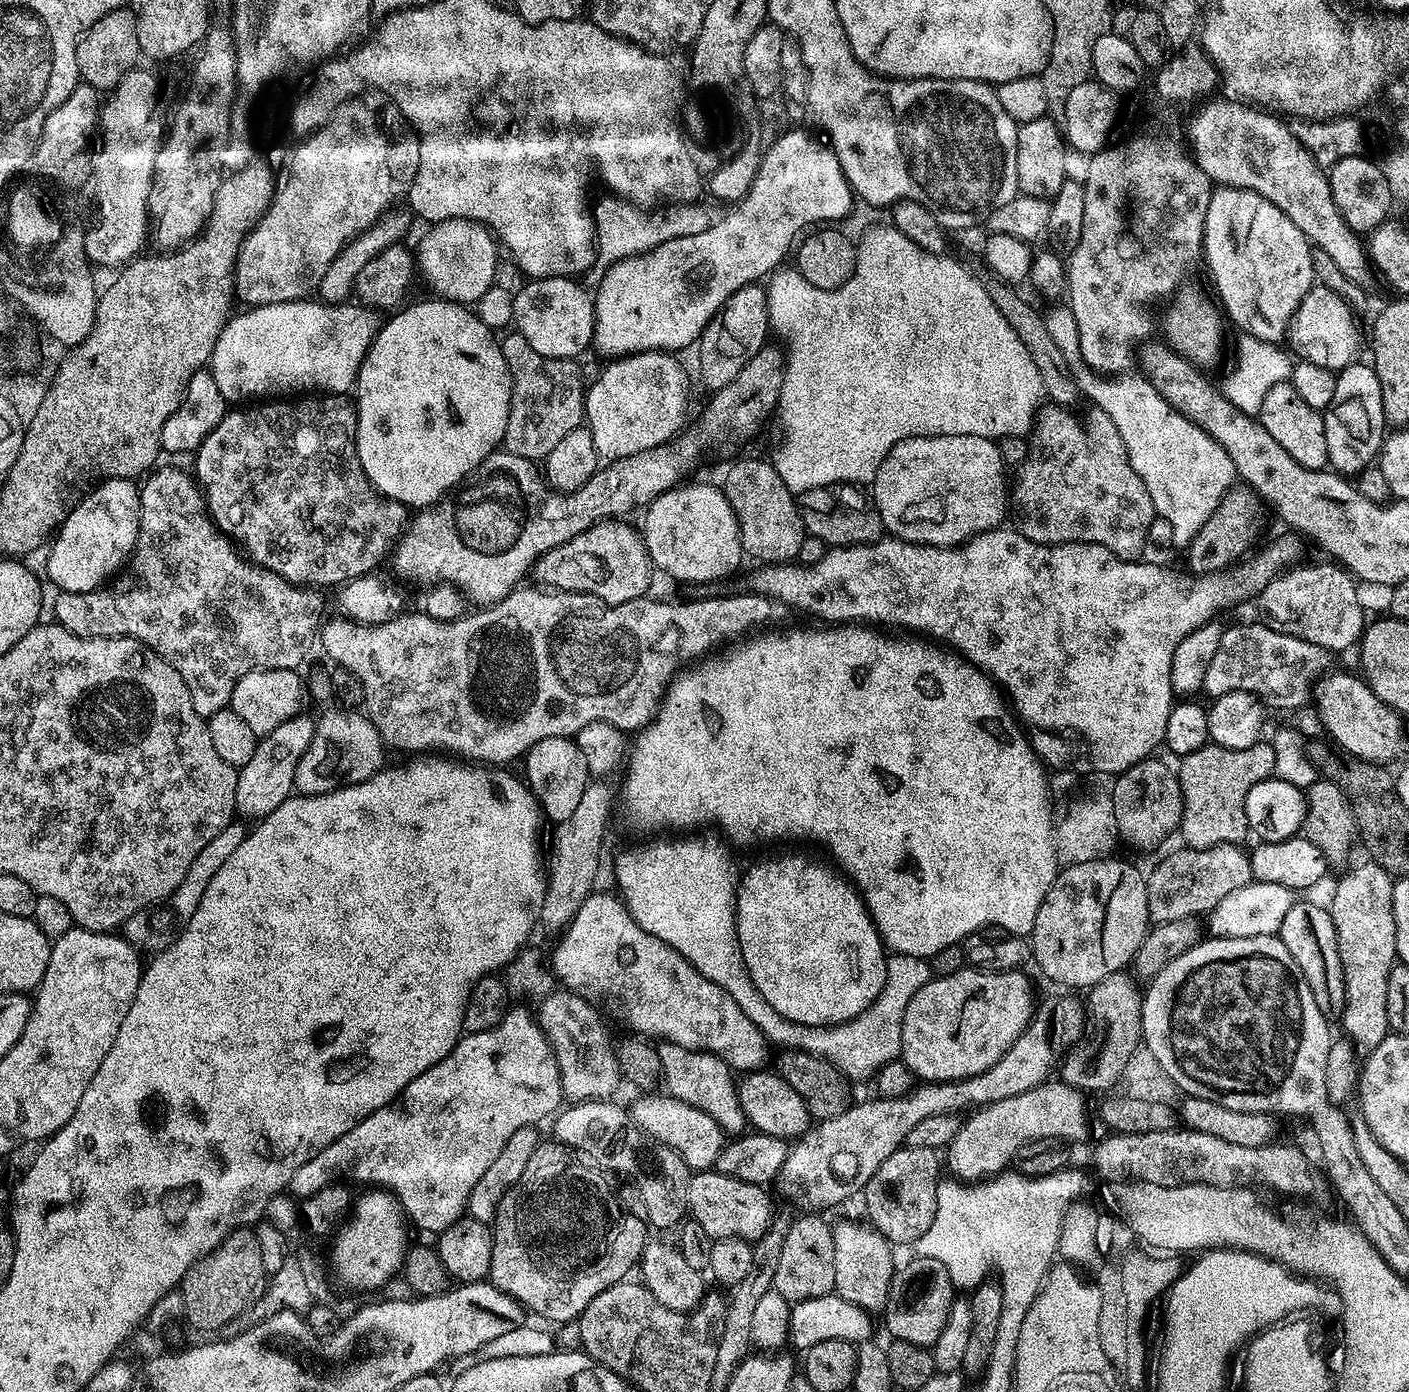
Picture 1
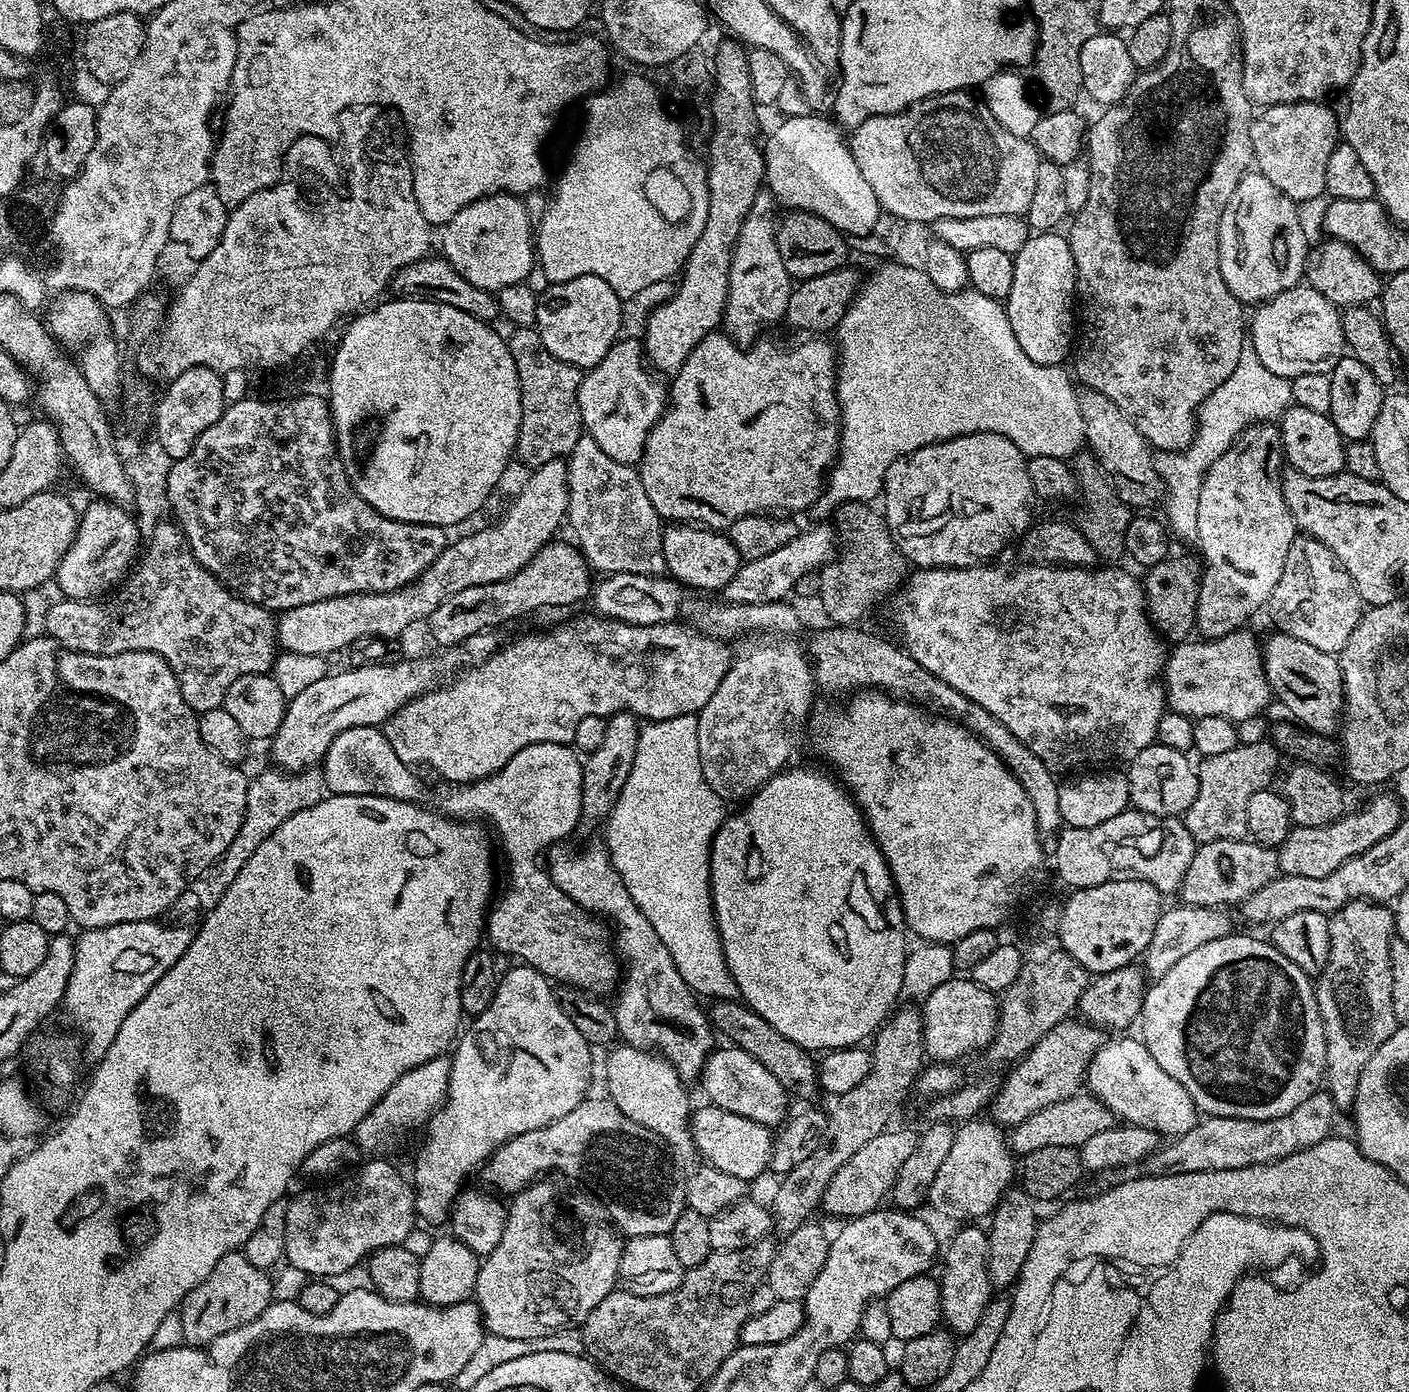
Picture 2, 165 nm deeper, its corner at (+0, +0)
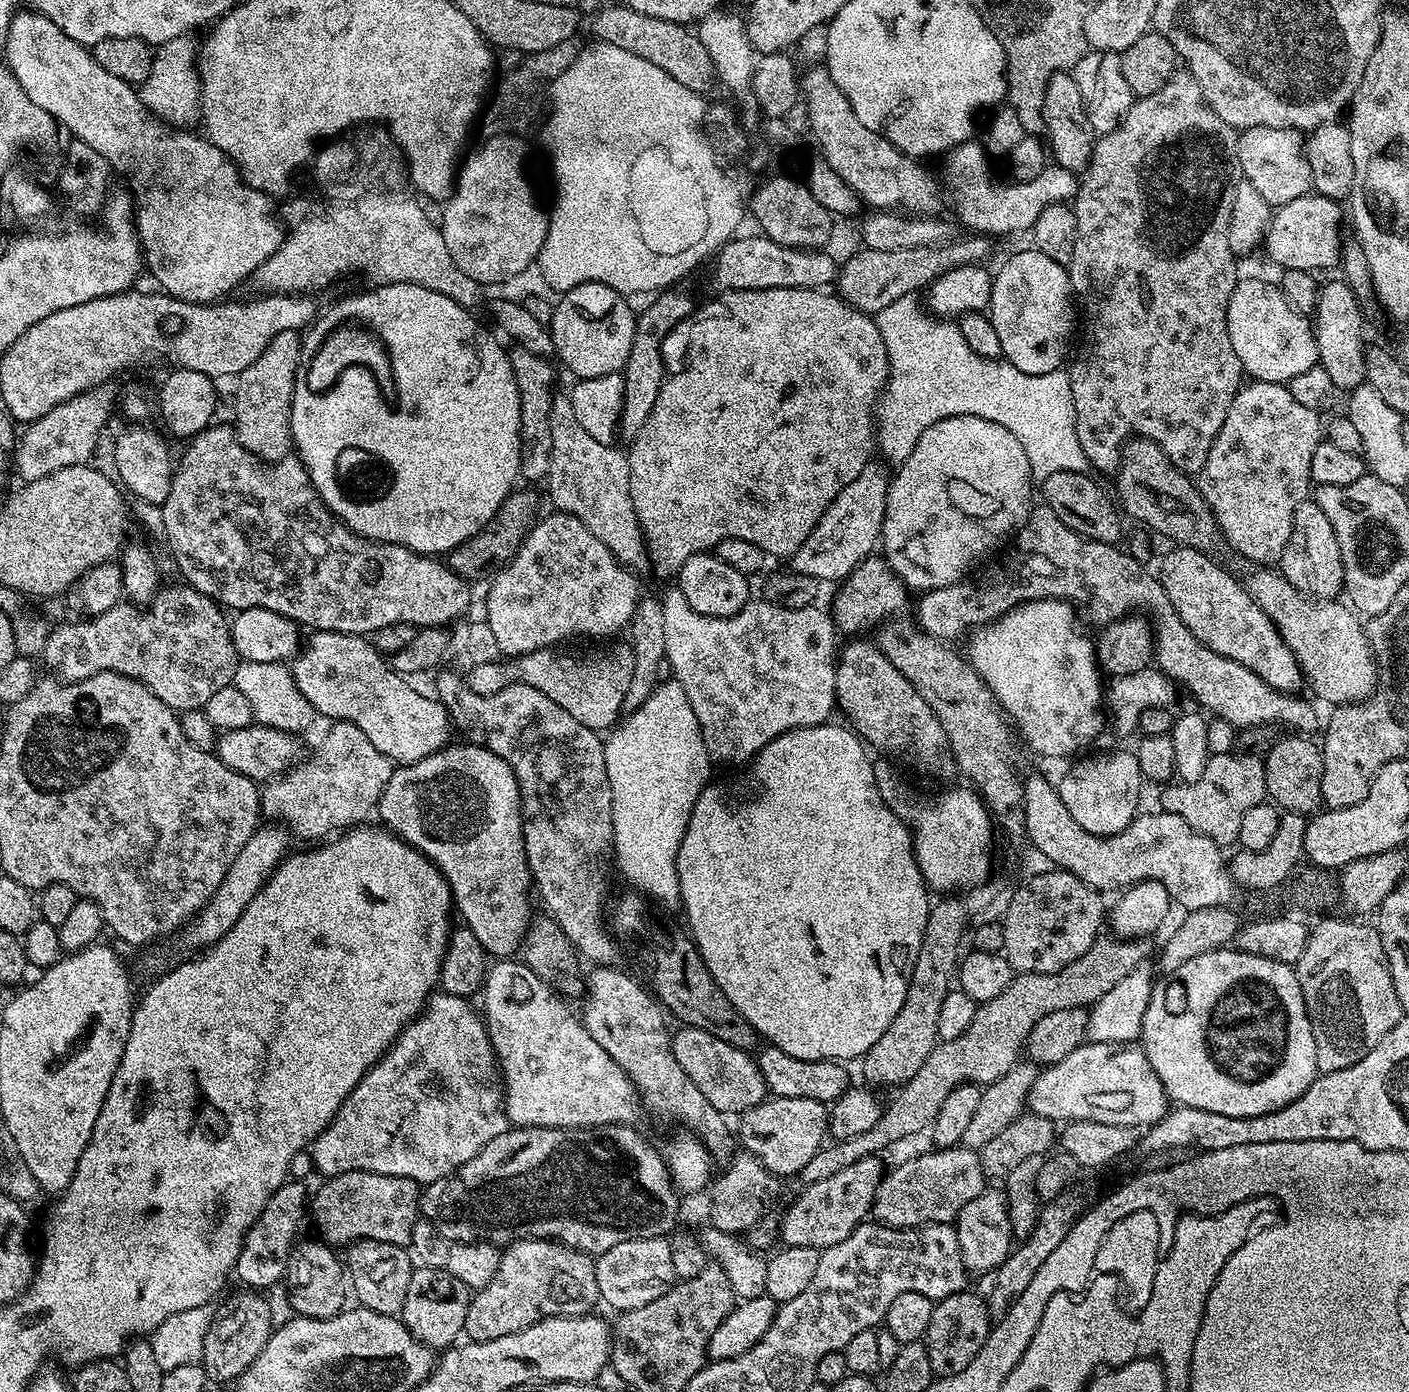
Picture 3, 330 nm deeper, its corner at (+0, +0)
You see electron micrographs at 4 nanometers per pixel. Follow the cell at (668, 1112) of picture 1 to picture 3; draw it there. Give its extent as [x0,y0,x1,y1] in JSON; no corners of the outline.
[738,1098,828,1177]

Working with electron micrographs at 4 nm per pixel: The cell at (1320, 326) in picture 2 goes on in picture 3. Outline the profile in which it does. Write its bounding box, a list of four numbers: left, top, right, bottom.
[1228,279,1318,385]

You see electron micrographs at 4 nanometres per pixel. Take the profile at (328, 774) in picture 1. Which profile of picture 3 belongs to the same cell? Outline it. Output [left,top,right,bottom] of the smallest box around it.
[379,742,534,958]

